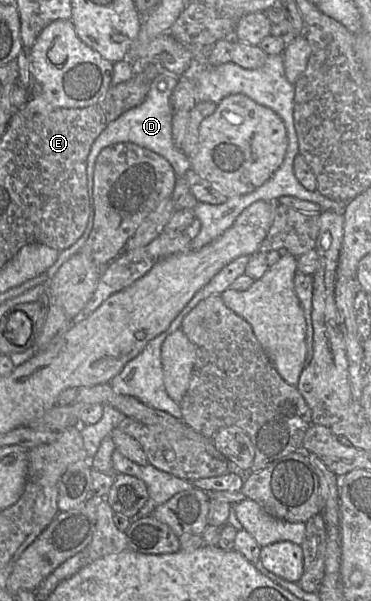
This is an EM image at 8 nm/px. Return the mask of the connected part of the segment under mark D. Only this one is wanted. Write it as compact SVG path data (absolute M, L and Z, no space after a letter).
M160 73L154 78L151 83L149 92L145 100L141 104L125 111L114 121L110 122L93 142L87 158L87 187L90 203L90 215L88 224L82 236L70 247L60 251L55 263L45 272L47 273L49 279L57 272L57 270L65 261L67 261L72 255L80 251L92 231L95 217L94 167L97 156L103 148L116 143L131 142L141 147L148 148L163 156L170 162L177 176L183 176L186 171L191 168L190 158L184 154L181 148L175 146L172 138L173 108L170 99L179 76L165 75L165 77L163 78L165 82L164 83L160 82L160 79L163 77L163 75L164 73Z

